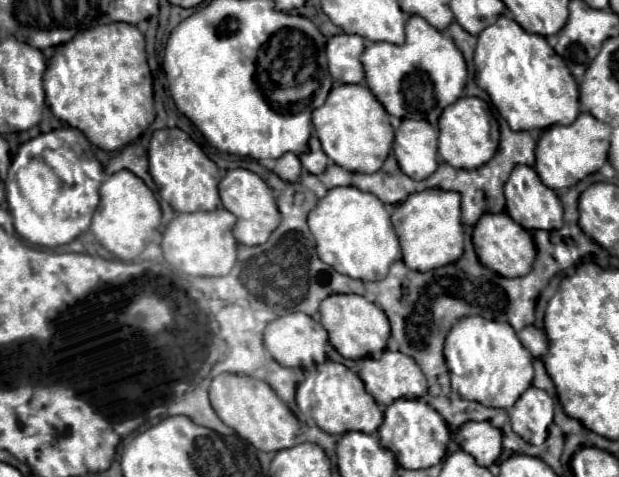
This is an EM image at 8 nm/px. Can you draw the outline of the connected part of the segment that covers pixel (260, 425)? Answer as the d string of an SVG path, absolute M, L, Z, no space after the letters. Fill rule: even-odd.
M218 374L210 384L210 402L220 420L236 430L244 440L262 452L292 448L300 430L298 418L278 398L278 394L262 380L240 374Z

